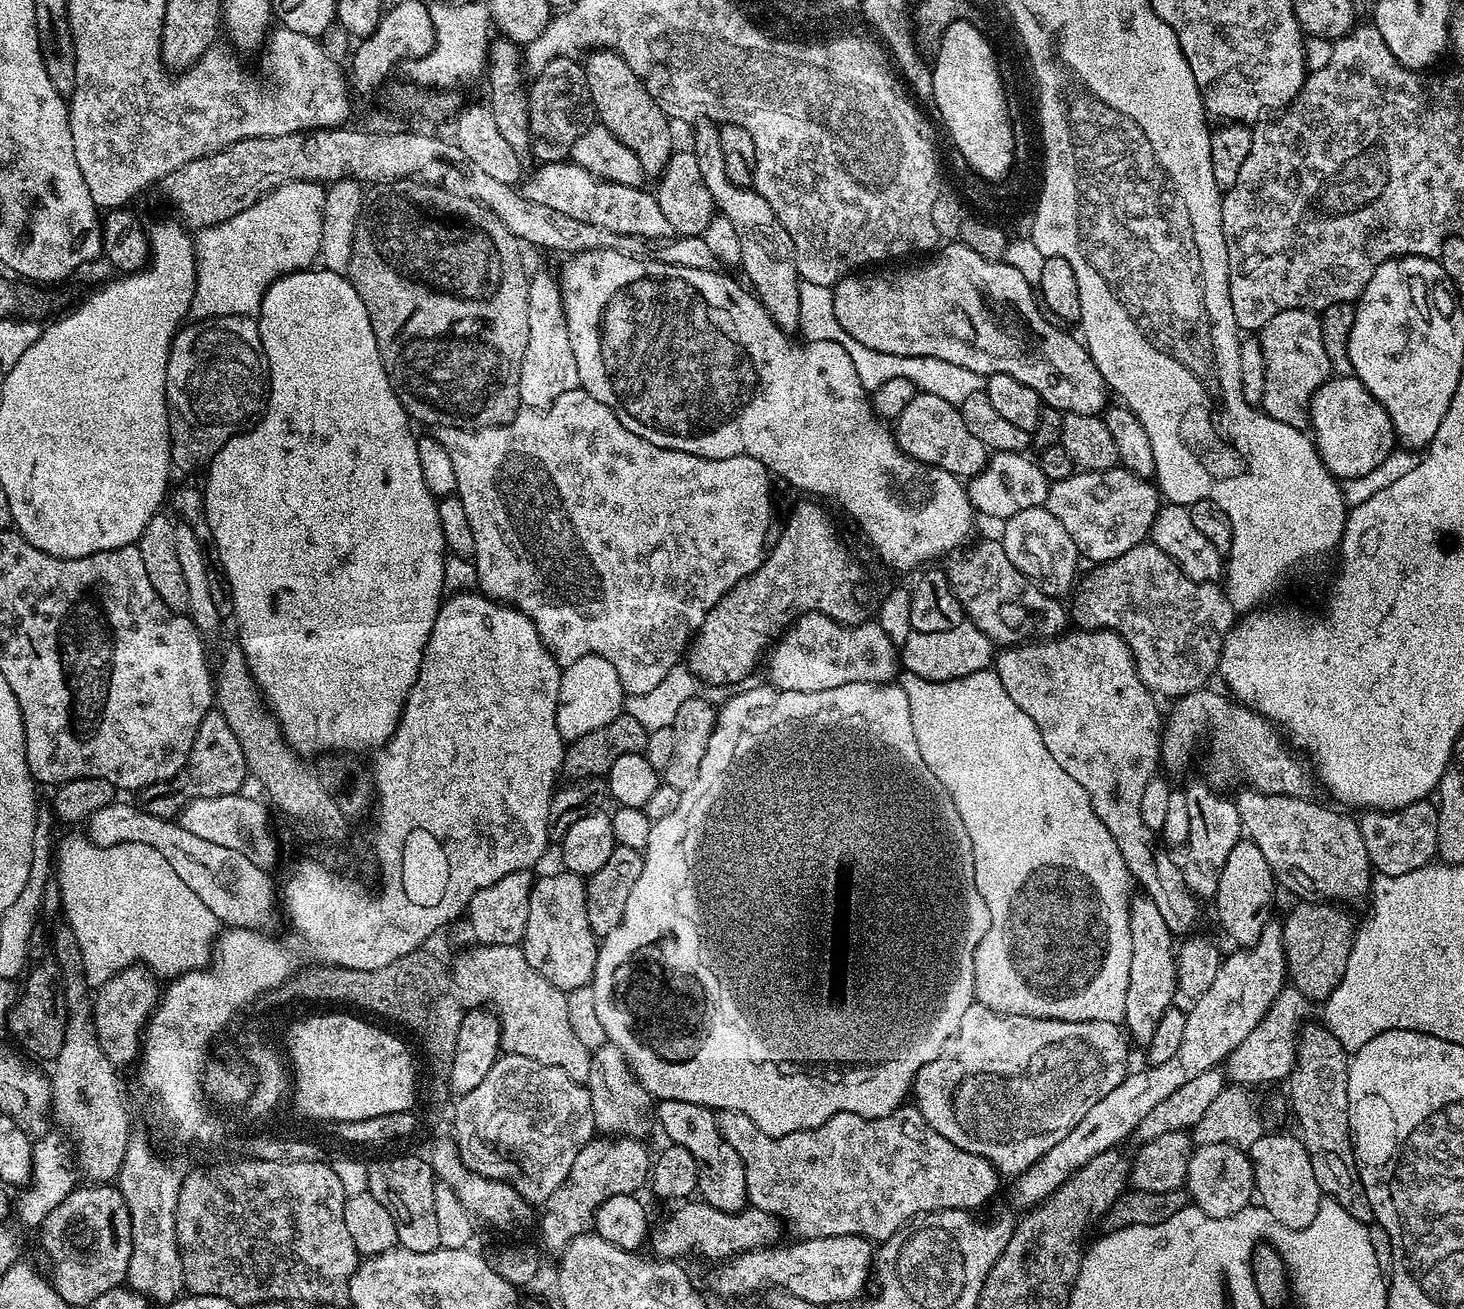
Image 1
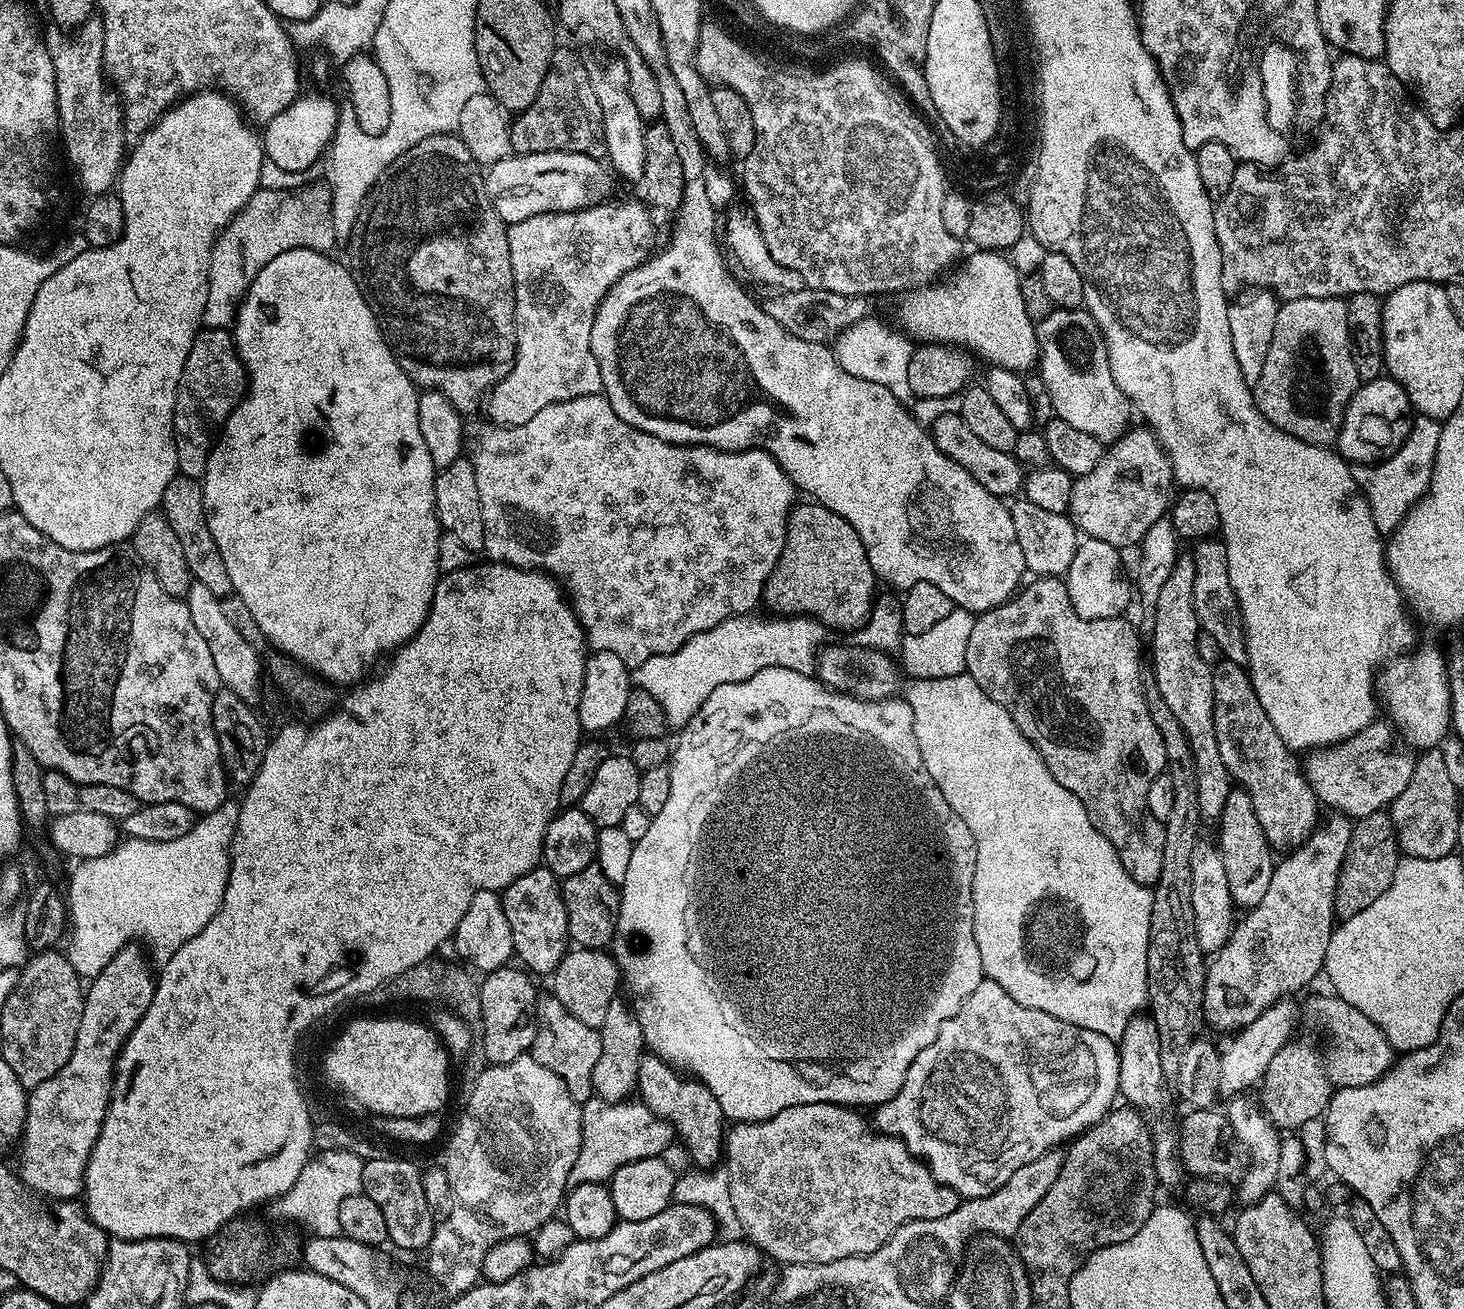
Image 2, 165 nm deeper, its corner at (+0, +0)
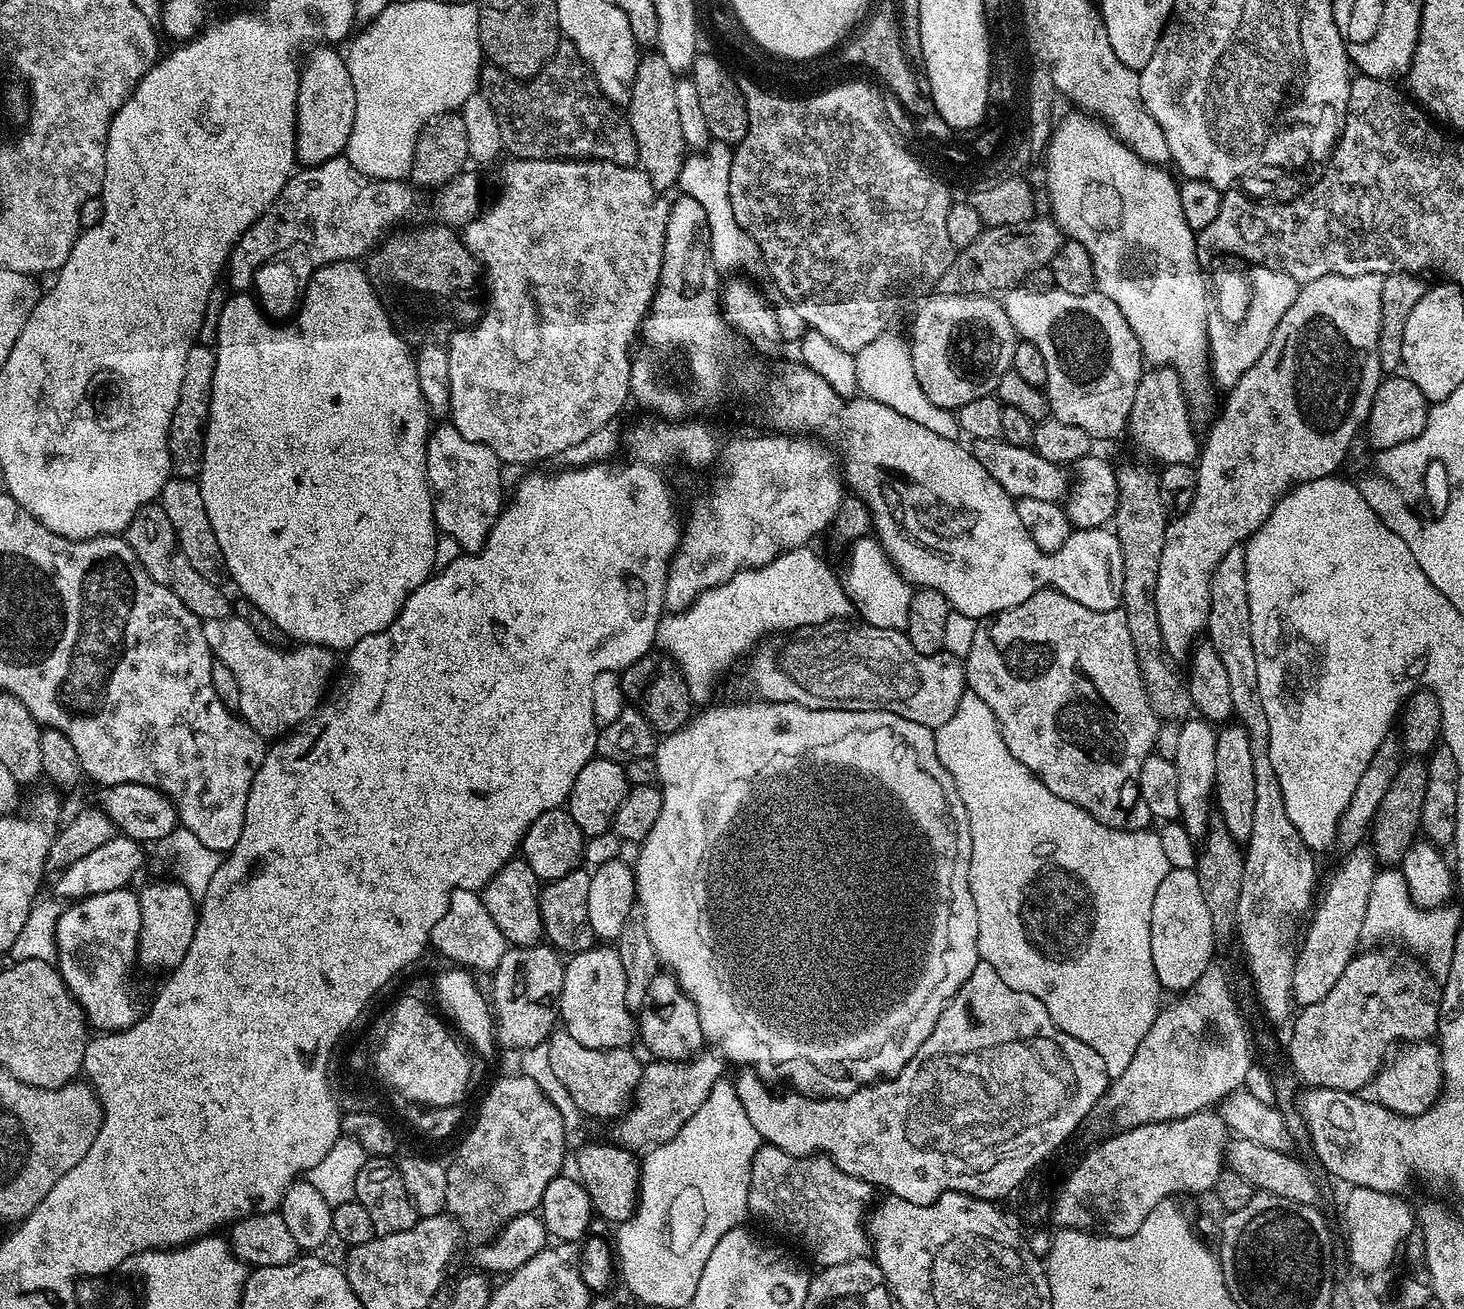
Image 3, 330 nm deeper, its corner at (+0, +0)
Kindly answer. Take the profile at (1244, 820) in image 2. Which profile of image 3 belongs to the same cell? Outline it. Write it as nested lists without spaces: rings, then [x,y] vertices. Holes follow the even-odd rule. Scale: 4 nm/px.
[[[1228,722],[1216,733],[1214,746],[1214,808],[1218,813],[1219,823],[1230,830],[1238,841],[1246,842],[1254,834],[1254,754],[1250,754],[1250,738],[1239,722]]]

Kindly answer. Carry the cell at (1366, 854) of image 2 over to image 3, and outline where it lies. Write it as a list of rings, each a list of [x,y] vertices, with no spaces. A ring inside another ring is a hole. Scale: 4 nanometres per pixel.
[[[1405,759],[1398,774],[1394,774],[1394,782],[1390,782],[1390,790],[1382,794],[1382,802],[1378,806],[1376,819],[1373,820],[1370,829],[1370,847],[1381,865],[1399,865],[1410,845],[1417,839],[1422,818],[1422,802],[1426,798],[1427,773],[1428,765],[1423,759]]]

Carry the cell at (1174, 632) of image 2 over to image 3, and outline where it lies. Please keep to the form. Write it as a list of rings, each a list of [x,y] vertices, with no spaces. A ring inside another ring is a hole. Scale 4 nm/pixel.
[[[1330,274],[1326,278],[1314,278],[1314,282],[1299,285],[1294,302],[1290,302],[1290,310],[1282,314],[1282,322],[1278,322],[1278,330],[1274,330],[1274,338],[1270,338],[1270,346],[1266,346],[1262,358],[1258,358],[1258,362],[1254,362],[1254,366],[1250,366],[1250,370],[1246,370],[1246,374],[1238,378],[1234,387],[1227,389],[1225,396],[1228,397],[1224,400],[1224,409],[1217,414],[1208,437],[1203,437],[1200,454],[1194,464],[1196,493],[1188,509],[1179,513],[1169,523],[1166,530],[1166,542],[1162,546],[1162,562],[1158,562],[1158,590],[1154,594],[1154,602],[1158,606],[1158,626],[1162,626],[1162,642],[1173,660],[1183,661],[1207,629],[1210,614],[1210,582],[1212,571],[1216,569],[1218,562],[1222,562],[1222,558],[1226,558],[1227,552],[1232,548],[1241,547],[1248,537],[1254,535],[1257,529],[1264,525],[1280,497],[1293,486],[1341,471],[1340,463],[1347,458],[1348,451],[1351,450],[1352,443],[1356,440],[1356,431],[1359,428],[1361,431],[1365,427],[1370,414],[1370,406],[1374,402],[1374,394],[1382,379],[1378,362],[1378,330],[1382,324],[1383,281],[1384,277],[1378,274],[1358,274],[1357,276]]]

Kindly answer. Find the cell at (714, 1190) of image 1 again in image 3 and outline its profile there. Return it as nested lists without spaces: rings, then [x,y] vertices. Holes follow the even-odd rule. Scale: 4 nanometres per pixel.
[[[657,974],[654,978],[654,982],[650,982],[650,990],[646,990],[646,998],[644,999],[644,1005],[638,1010],[638,1036],[646,1047],[652,1051],[651,1055],[657,1060],[689,1060],[691,1056],[696,1055],[697,1052],[701,1051],[705,1047],[706,1041],[702,1034],[702,1022],[698,1022],[698,1010],[694,1006],[694,1002],[688,997],[688,995],[680,989],[680,983],[676,981],[676,977],[671,974]]]

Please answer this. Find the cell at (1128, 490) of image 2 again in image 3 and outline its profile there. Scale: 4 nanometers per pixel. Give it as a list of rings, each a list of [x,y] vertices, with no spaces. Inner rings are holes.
[[[1152,366],[1145,371],[1143,376],[1141,376],[1140,381],[1138,382],[1138,390],[1134,390],[1134,406],[1130,406],[1130,414],[1128,415],[1128,426],[1126,432],[1127,435],[1132,435],[1133,442],[1136,443],[1137,446],[1149,456],[1145,456],[1149,461],[1155,462],[1160,466],[1165,464],[1192,464],[1193,461],[1199,457],[1202,444],[1198,439],[1198,436],[1196,440],[1195,434],[1192,433],[1192,416],[1188,413],[1188,403],[1190,403],[1189,397],[1185,393],[1183,383],[1178,373],[1176,373],[1176,369],[1169,368],[1167,366]]]

